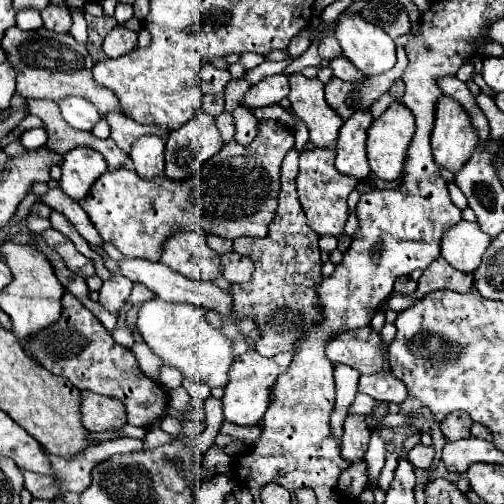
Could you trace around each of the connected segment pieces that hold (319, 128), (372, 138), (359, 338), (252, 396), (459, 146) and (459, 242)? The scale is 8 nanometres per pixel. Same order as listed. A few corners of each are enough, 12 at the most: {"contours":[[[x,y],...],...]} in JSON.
{"contours":[[[296,72],[288,94],[310,142],[332,148],[344,118],[324,100],[324,84]],[[396,102],[368,128],[372,176],[400,180],[414,138]],[[370,326],[338,332],[326,358],[374,374],[388,368]],[[294,354],[236,358],[224,388],[224,420],[254,426],[270,386]],[[442,96],[430,136],[434,160],[458,172],[478,144],[464,106]],[[462,220],[444,234],[442,256],[472,274],[492,238]]]}

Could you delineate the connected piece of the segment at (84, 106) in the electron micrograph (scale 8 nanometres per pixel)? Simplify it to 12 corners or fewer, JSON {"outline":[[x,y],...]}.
{"outline":[[80,96],[58,100],[64,122],[92,132],[102,118],[90,100]]}

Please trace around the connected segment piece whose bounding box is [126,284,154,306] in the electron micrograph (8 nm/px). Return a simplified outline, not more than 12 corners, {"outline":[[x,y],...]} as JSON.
{"outline":[[134,284],[134,290],[126,302],[130,306],[154,298],[144,284]]}

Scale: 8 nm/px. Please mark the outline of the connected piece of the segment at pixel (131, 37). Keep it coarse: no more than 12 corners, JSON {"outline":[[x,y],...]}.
{"outline":[[114,26],[104,38],[108,58],[136,48],[136,32]]}

